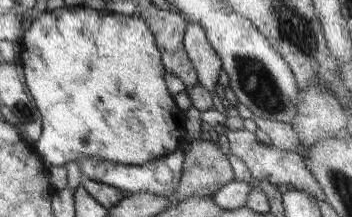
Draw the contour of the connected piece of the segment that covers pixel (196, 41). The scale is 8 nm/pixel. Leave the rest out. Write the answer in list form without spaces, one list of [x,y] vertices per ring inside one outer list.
[[[185,18],[183,47],[196,71],[198,84],[203,86],[211,96],[223,90],[223,76],[220,61],[208,46],[203,28],[197,22]]]

